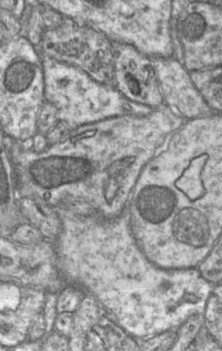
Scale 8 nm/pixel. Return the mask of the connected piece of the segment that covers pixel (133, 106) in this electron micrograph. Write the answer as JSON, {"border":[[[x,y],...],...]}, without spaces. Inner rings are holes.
{"border":[[[39,51],[44,76],[45,101],[55,106],[57,119],[65,123],[71,130],[83,124],[124,115],[146,116],[154,108],[127,99],[113,85],[105,85],[93,80],[84,70],[69,64],[58,62]]]}

